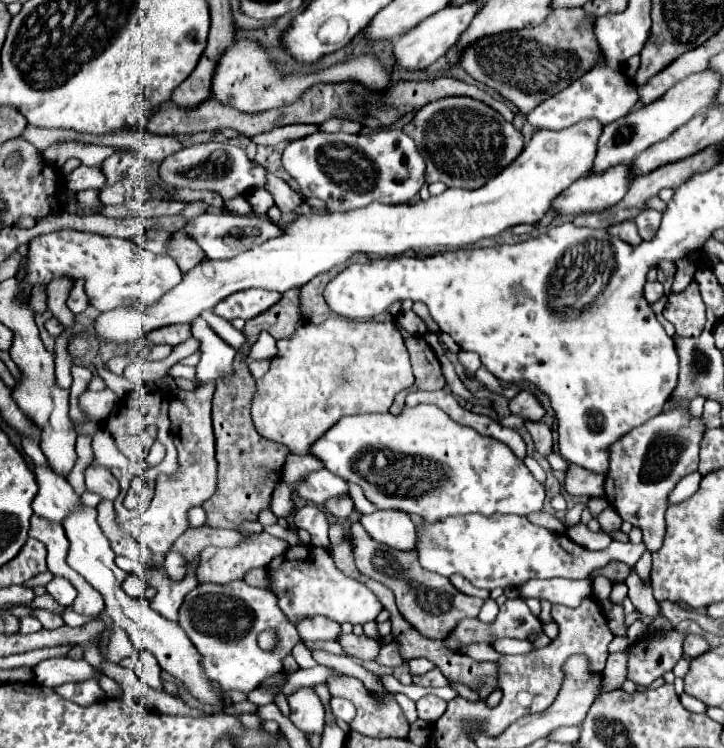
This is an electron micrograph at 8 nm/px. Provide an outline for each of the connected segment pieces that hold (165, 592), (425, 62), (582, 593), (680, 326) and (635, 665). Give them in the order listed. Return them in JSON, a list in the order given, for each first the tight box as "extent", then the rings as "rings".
[{"extent":[148,559,198,621],"rings":[[[198,559],[188,561],[188,575],[184,581],[174,583],[164,569],[148,569],[148,585],[156,585],[158,593],[156,597],[150,601],[150,607],[160,613],[162,617],[170,619],[170,621],[178,621],[178,609],[184,601],[184,597],[198,585],[196,577],[192,577],[192,565],[196,565]]]},{"extent":[394,1,482,69],"rings":[[[468,1],[464,5],[450,5],[430,17],[426,17],[422,23],[418,23],[414,29],[404,33],[396,43],[394,43],[394,55],[398,63],[406,69],[426,69],[430,67],[436,59],[444,57],[460,39],[460,35],[468,29],[470,21],[474,15],[480,11],[482,1]]]},{"extent":[518,579,594,607],"rings":[[[532,579],[518,589],[520,597],[546,599],[566,607],[578,607],[582,599],[594,595],[590,579]]]},{"extent":[664,281,706,337],"rings":[[[692,281],[692,285],[688,285],[680,297],[672,297],[672,293],[668,295],[664,317],[676,327],[678,337],[698,337],[702,333],[706,315],[696,281]]]},{"extent":[626,631,686,687],"rings":[[[680,631],[642,635],[630,649],[626,681],[648,687],[666,671],[672,671],[672,667],[682,659],[684,637],[686,635]]]}]

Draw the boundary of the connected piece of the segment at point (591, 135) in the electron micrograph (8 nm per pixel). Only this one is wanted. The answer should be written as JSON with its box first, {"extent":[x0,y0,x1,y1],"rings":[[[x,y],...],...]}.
{"extent":[94,119,604,343],"rings":[[[590,119],[560,131],[538,129],[508,169],[502,169],[502,173],[492,177],[488,185],[474,191],[446,189],[442,195],[430,197],[428,201],[402,205],[372,203],[364,209],[344,213],[326,211],[298,215],[282,227],[282,235],[272,237],[262,245],[228,261],[200,263],[196,269],[186,273],[184,279],[154,307],[106,311],[96,319],[94,329],[106,343],[134,343],[152,329],[174,323],[190,323],[204,309],[214,309],[216,303],[236,291],[260,287],[286,293],[288,289],[302,287],[316,275],[346,263],[354,253],[386,259],[408,251],[422,255],[430,253],[434,247],[448,247],[454,251],[484,237],[496,237],[514,225],[536,223],[552,209],[552,201],[568,185],[590,173],[602,127],[604,125],[600,121]]]}

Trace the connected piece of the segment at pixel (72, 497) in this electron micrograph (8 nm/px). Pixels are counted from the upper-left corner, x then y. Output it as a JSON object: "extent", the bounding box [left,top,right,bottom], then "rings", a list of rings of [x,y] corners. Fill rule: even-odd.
{"extent":[32,465,80,521],"rings":[[[34,465],[34,475],[38,483],[38,493],[32,501],[32,511],[40,517],[48,517],[50,521],[60,521],[72,511],[74,505],[80,503],[78,495],[62,477],[54,475],[46,467]]]}

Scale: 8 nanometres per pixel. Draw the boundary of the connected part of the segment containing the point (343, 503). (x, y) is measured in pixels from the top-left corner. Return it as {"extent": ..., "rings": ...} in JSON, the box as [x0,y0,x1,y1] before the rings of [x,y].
{"extent":[324,497,354,519],"rings":[[[336,497],[336,499],[328,499],[324,503],[324,509],[328,515],[332,515],[336,519],[348,519],[354,511],[354,503],[350,497]]]}

